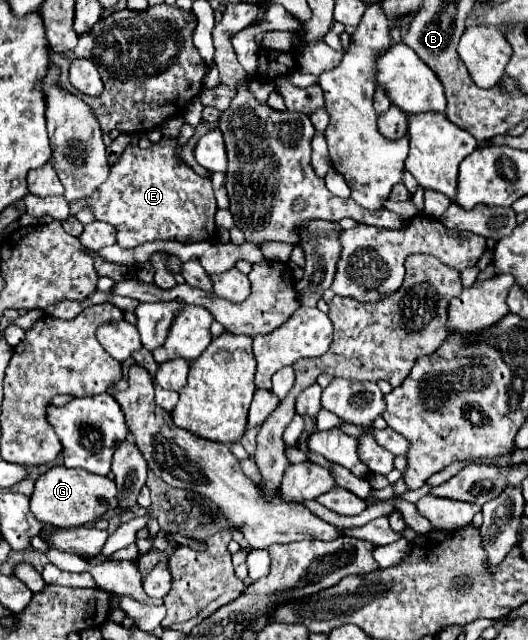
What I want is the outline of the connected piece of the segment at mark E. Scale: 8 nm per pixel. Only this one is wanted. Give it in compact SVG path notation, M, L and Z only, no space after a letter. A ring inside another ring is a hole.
M162 138L160 142L152 144L148 150L142 150L138 146L128 146L116 164L110 168L108 180L94 190L90 196L80 198L70 202L70 214L76 216L80 210L92 210L94 218L100 222L112 224L116 232L116 240L120 248L136 248L146 242L156 242L156 240L174 240L182 244L192 244L192 242L206 242L216 236L216 196L212 188L212 178L210 176L200 176L196 174L184 160L178 158L178 138Z

